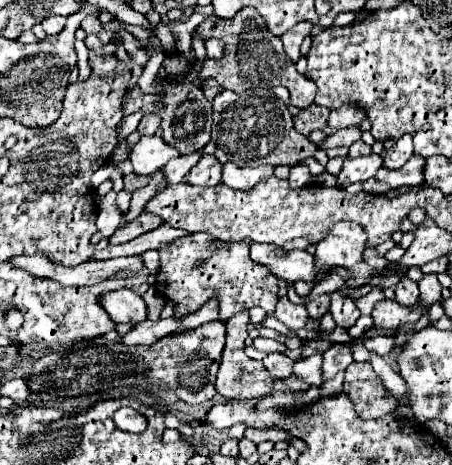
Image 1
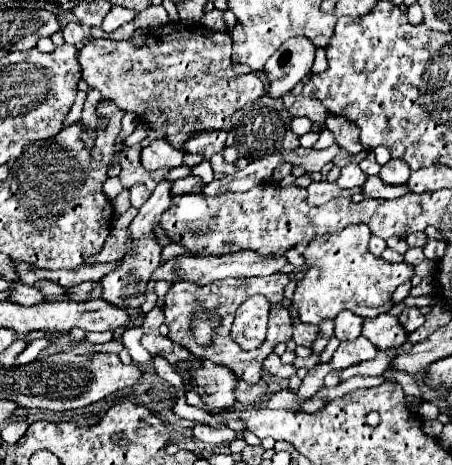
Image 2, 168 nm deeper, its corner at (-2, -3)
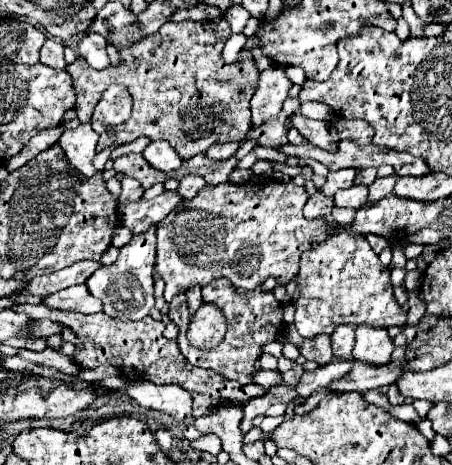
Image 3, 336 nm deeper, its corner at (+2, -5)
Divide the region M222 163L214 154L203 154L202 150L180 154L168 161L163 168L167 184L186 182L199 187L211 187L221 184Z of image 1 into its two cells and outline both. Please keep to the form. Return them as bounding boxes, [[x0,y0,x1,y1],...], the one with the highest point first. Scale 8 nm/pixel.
[[163,150,202,185],[183,154,222,187]]

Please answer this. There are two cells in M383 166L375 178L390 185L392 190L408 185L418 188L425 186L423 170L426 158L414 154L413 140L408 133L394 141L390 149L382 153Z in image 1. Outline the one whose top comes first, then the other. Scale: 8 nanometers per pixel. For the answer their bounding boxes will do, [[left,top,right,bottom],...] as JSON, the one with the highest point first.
[[382,133,413,170],[375,154,426,190]]

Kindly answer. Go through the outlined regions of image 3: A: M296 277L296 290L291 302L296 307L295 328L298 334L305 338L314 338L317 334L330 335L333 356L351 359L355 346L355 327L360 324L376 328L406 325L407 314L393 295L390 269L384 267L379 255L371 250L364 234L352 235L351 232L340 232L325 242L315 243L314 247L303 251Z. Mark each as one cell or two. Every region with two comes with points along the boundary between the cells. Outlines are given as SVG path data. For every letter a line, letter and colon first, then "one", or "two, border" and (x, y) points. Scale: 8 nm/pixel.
A: two, border (354, 327), (350, 323), (340, 323), (330, 335)

